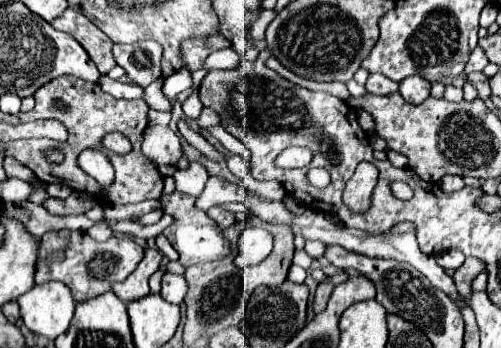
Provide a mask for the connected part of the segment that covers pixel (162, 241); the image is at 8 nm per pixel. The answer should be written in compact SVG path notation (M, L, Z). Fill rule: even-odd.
M160 234L160 236L158 236L156 246L158 246L158 250L160 250L162 254L166 254L170 260L178 260L178 252L172 248L172 244L168 242L168 238L166 238L164 234Z

